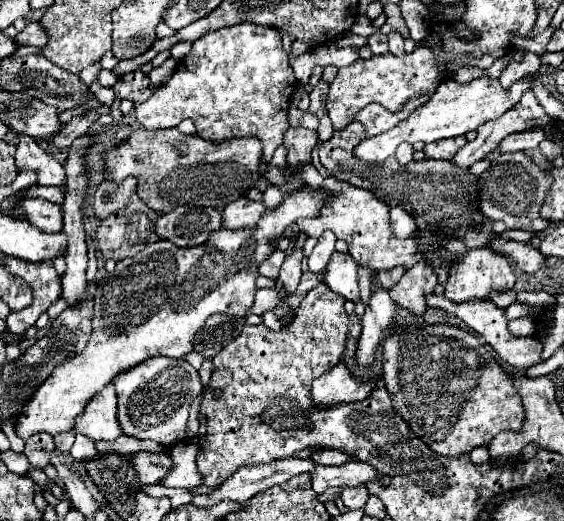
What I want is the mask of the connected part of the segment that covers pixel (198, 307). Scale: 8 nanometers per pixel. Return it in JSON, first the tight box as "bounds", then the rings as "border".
{"bounds":[17,186,335,440],"border":[[[303,186],[287,194],[277,208],[265,210],[253,228],[221,228],[209,234],[201,246],[191,248],[179,248],[173,242],[157,240],[147,244],[139,254],[119,260],[113,272],[103,274],[101,280],[95,282],[93,332],[85,350],[61,362],[39,386],[17,418],[17,434],[23,440],[37,432],[57,436],[75,426],[75,432],[91,440],[117,440],[123,436],[121,424],[117,422],[117,394],[111,384],[117,374],[131,370],[147,358],[183,358],[193,352],[193,338],[213,314],[243,318],[253,306],[259,266],[277,250],[275,240],[281,238],[295,220],[321,214],[321,208],[333,198],[335,194],[327,188]]]}

